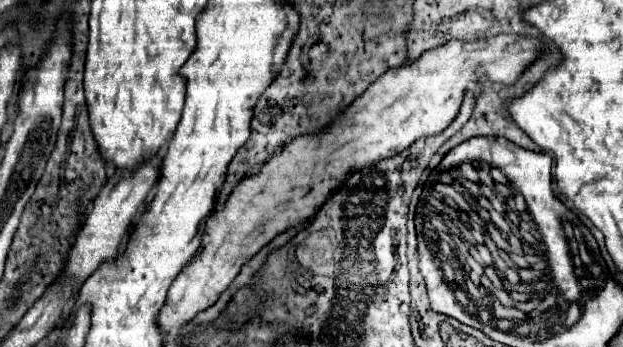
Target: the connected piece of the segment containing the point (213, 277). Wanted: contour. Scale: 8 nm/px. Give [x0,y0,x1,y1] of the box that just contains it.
[157,34,547,330]

